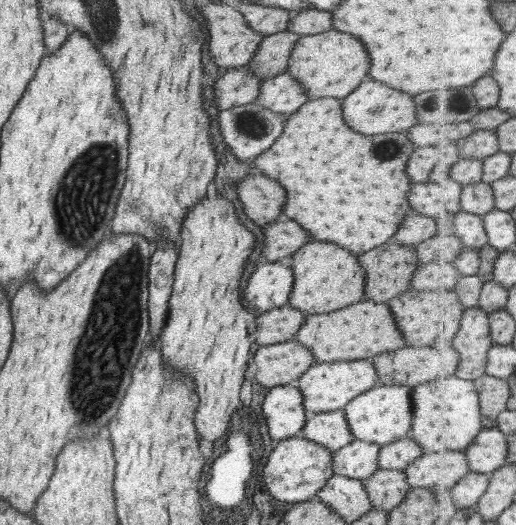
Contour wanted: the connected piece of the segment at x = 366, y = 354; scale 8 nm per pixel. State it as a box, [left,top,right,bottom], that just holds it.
[293,299,405,363]

